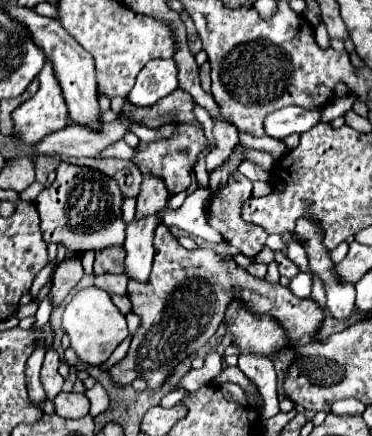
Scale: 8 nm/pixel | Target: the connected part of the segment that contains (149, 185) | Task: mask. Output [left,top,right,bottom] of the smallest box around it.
[136,174,166,216]

